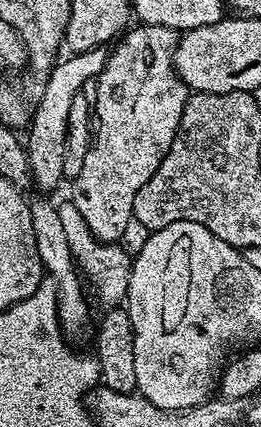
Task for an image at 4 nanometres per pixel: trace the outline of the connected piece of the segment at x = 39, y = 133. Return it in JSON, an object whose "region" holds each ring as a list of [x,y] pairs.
{"region":[[[106,48],[84,50],[59,59],[45,77],[46,85],[42,93],[36,96],[32,115],[28,123],[30,141],[25,141],[26,154],[30,158],[30,179],[33,187],[39,188],[39,193],[50,194],[58,183],[64,180],[64,154],[68,142],[68,114],[72,110],[74,97],[83,91],[82,87],[89,85],[106,69],[108,52]]]}

